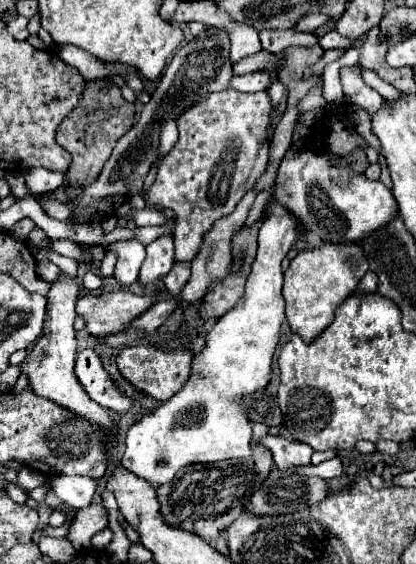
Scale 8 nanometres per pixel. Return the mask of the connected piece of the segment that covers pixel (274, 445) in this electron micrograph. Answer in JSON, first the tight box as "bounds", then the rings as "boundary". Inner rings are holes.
{"bounds":[253,423,313,469],"boundary":[[[253,423],[253,441],[265,445],[273,453],[273,461],[279,469],[311,463],[311,455],[313,455],[311,447],[287,439],[283,435],[271,435],[265,423]]]}

